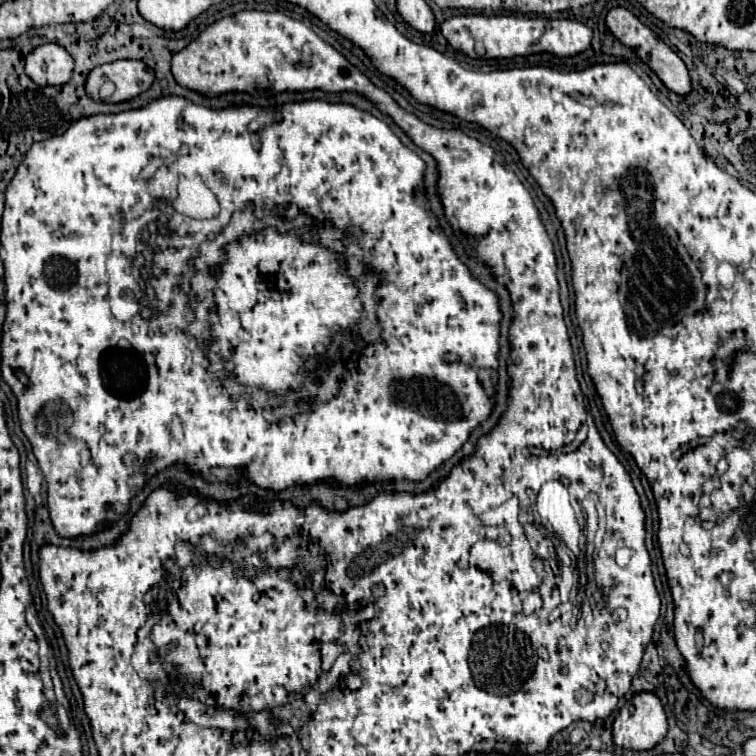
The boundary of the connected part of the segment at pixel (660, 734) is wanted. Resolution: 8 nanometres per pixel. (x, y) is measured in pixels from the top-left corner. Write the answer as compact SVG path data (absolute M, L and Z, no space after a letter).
M654 692L634 694L614 720L616 746L630 750L648 750L666 736L666 712Z

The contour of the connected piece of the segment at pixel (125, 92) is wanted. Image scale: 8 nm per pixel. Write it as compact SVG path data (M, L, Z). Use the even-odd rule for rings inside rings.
M116 60L116 62L100 64L92 68L86 76L84 88L88 96L92 96L94 100L100 100L98 90L106 80L112 80L116 86L114 94L106 102L116 104L122 100L130 100L140 92L148 90L154 80L154 72L140 60Z

